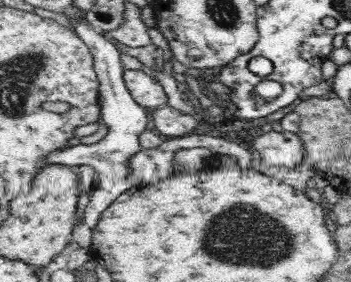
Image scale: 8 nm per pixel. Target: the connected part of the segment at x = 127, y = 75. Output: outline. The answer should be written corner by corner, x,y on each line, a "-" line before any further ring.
125,66
122,77
132,98
142,107
151,111
167,104
168,97
162,86
153,77
143,71
136,71

